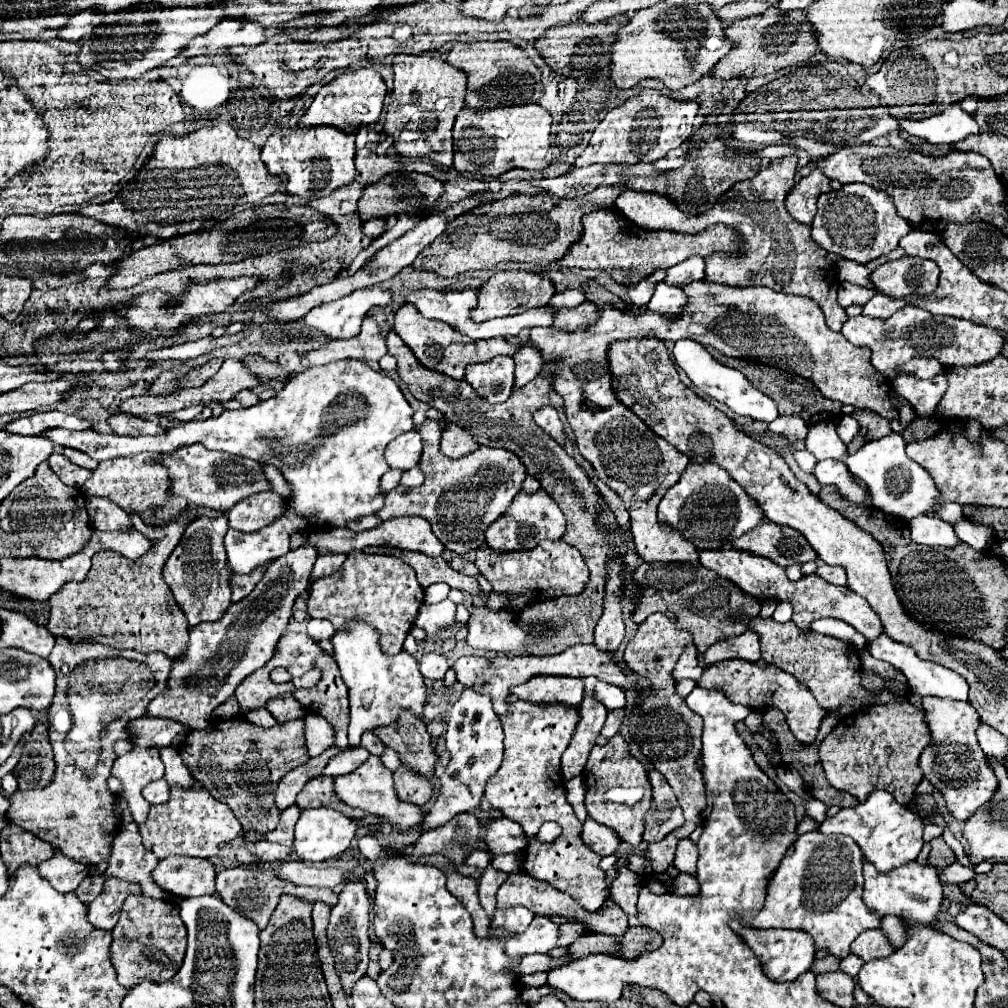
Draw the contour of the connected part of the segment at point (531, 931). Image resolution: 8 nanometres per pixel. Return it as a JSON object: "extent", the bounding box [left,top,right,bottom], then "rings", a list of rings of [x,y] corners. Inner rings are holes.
{"extent":[508,916,560,954],"rings":[[[534,916],[532,924],[524,934],[516,934],[516,938],[508,938],[508,954],[548,954],[558,948],[560,924],[552,922],[548,916]]]}

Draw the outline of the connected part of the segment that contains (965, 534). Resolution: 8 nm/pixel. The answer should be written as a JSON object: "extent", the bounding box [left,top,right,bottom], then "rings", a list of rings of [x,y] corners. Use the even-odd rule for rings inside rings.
{"extent":[954,520,992,550],"rings":[[[960,520],[954,524],[954,530],[962,542],[972,546],[974,550],[984,550],[986,544],[992,542],[992,528],[984,524],[974,524],[970,520]]]}

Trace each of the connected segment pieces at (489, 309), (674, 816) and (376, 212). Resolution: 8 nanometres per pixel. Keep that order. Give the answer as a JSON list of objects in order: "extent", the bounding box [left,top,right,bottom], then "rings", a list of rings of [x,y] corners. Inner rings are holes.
[{"extent":[470,270,554,322],"rings":[[[512,270],[496,272],[478,288],[478,304],[476,304],[476,308],[470,310],[470,318],[474,322],[486,322],[486,320],[492,320],[498,316],[510,316],[518,310],[528,310],[532,306],[534,308],[546,306],[552,296],[554,296],[552,282],[546,278],[540,278],[534,272],[522,272],[522,270],[518,270],[518,272],[512,272]],[[516,306],[520,306],[520,308],[516,308]]]},{"extent":[644,770,684,844],"rings":[[[650,770],[648,778],[652,784],[652,810],[646,814],[644,842],[654,844],[672,830],[680,828],[684,824],[684,816],[666,778],[658,770]]]},{"extent":[358,172,442,220],"rings":[[[412,172],[406,176],[386,174],[374,184],[368,184],[362,190],[362,198],[358,200],[358,212],[362,220],[370,218],[388,218],[394,214],[422,214],[434,206],[434,202],[442,196],[442,182],[432,178],[430,174]]]}]

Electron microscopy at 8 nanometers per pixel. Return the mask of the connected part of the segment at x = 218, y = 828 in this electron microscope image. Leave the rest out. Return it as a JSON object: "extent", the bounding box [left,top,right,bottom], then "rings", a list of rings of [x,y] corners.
{"extent":[138,786,242,860],"rings":[[[172,786],[170,790],[170,800],[160,806],[150,806],[148,820],[138,826],[144,848],[154,852],[158,860],[168,856],[214,858],[222,842],[230,842],[242,832],[242,824],[236,820],[232,810],[212,798],[202,786],[192,786],[188,790]]]}

